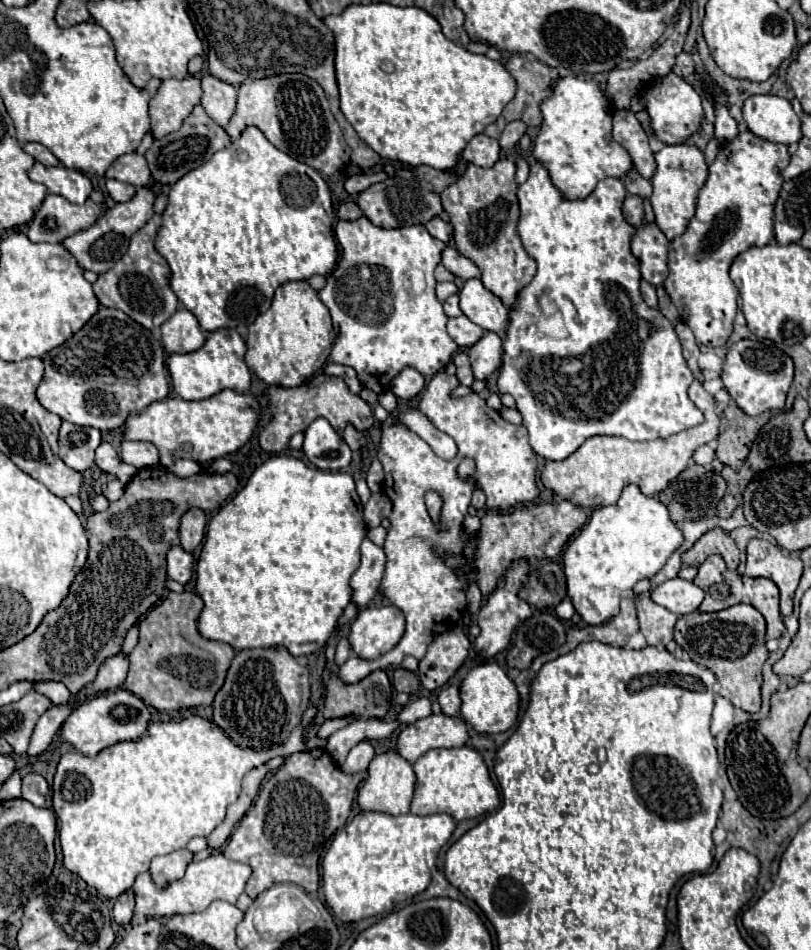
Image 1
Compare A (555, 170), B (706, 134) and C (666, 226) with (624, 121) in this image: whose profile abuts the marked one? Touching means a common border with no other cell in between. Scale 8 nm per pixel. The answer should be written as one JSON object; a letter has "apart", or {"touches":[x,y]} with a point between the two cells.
{"A":{"touches":[618,142]},"B":"apart","C":{"touches":[656,166]}}

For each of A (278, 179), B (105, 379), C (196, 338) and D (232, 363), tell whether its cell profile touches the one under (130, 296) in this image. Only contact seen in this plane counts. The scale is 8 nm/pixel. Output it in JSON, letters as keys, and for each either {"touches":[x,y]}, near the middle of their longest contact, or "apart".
{"A":{"touches":[166,262]},"B":{"touches":[128,316]},"C":{"touches":[169,318]},"D":"apart"}

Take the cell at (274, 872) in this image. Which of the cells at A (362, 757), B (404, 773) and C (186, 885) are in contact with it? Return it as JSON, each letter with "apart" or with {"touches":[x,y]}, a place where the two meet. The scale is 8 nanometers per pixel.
{"A":{"touches":[351,773]},"B":{"touches":[360,785]},"C":{"touches":[239,862]}}

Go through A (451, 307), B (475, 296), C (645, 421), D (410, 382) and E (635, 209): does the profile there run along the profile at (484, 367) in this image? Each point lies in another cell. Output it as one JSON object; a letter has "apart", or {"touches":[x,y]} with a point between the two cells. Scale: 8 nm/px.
{"A":"apart","B":{"touches":[495,332]},"C":{"touches":[503,352]},"D":"apart","E":"apart"}

